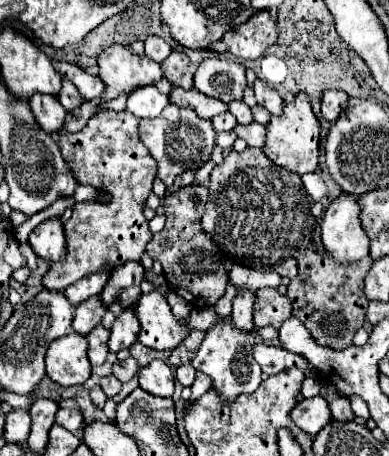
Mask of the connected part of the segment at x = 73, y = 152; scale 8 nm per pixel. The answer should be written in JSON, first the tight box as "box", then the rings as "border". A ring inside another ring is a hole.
{"box":[44,108,156,290],"border":[[[98,108],[98,112],[90,116],[90,122],[82,132],[62,134],[58,146],[62,148],[62,158],[72,168],[74,178],[80,184],[88,184],[100,192],[108,192],[112,196],[112,202],[74,204],[74,214],[64,226],[68,244],[66,258],[60,262],[52,262],[50,270],[44,274],[44,288],[48,290],[66,290],[68,284],[74,284],[86,274],[98,272],[104,264],[120,266],[128,260],[140,262],[144,248],[152,238],[148,222],[142,216],[142,206],[152,190],[156,160],[138,138],[136,116],[132,116],[128,110],[114,112]]]}

